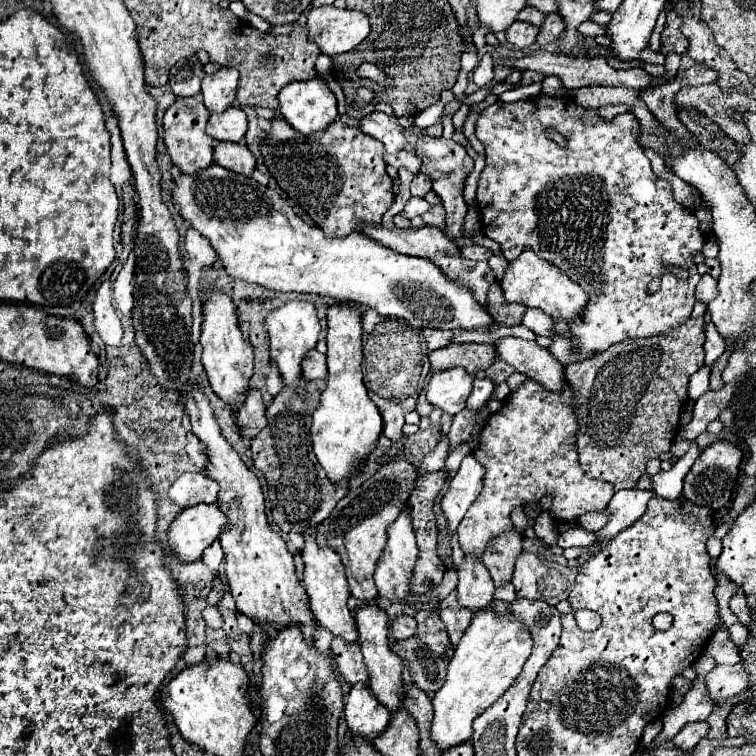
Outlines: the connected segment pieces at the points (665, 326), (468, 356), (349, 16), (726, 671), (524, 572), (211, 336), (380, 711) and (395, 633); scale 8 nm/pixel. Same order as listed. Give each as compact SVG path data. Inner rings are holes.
M545 94L525 102L503 104L501 108L493 104L479 114L475 124L475 136L487 156L477 184L483 234L501 246L507 260L517 258L521 248L531 246L537 256L565 270L589 294L583 318L569 324L575 354L599 354L627 338L665 334L673 326L683 324L695 304L695 286L701 276L689 256L703 248L705 236L699 232L693 210L675 202L671 184L651 172L651 162L633 136L637 126L639 122L633 114L619 114L611 122L605 122L597 110L581 108L569 96L557 98ZM549 128L569 140L567 148L559 148L545 136ZM665 264L687 268L689 278L681 280L665 272ZM655 276L661 278L661 288L655 294L647 294L647 284Z
M449 344L445 348L433 350L429 354L429 362L433 372L461 366L471 376L479 370L487 370L497 358L497 350L493 344Z
M335 6L311 8L307 16L311 40L327 56L339 56L353 50L369 34L369 18L359 10L337 10Z
M743 662L733 666L715 666L705 676L705 686L715 706L725 702L727 698L745 692L749 684L751 684L751 672L745 668Z
M521 552L515 562L511 584L515 586L519 598L533 598L545 600L547 604L557 604L561 600L567 600L575 576L577 568L541 560L533 552Z
M209 290L209 296L203 302L203 322L199 342L203 346L201 362L207 372L211 388L223 402L227 402L233 410L237 410L245 398L247 382L253 374L253 346L239 328L233 300L219 290Z
M359 684L351 688L349 698L347 698L347 704L345 704L345 722L347 722L349 732L351 732L355 738L375 740L377 736L381 736L381 734L387 730L389 718L391 718L389 710L377 702L377 698L371 694L369 688L361 688Z
M397 616L391 620L389 628L391 628L391 636L395 640L405 640L405 638L413 636L417 626L415 626L415 620L411 616Z

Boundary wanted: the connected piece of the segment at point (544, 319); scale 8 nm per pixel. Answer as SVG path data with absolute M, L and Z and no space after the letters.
M527 308L527 312L523 314L523 326L531 328L537 336L555 336L553 320L537 308Z

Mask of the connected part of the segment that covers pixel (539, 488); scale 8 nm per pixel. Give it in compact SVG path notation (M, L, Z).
M525 380L517 392L503 400L503 408L487 418L481 432L481 446L475 452L485 466L483 490L457 526L459 544L465 554L481 558L487 542L511 528L511 510L545 494L553 496L551 516L557 522L575 522L581 512L607 508L613 486L603 480L591 480L581 472L575 448L577 420L571 408L571 388L561 394L545 392L533 380Z

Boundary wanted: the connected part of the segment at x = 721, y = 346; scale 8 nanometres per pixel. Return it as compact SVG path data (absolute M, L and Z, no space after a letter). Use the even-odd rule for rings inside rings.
M705 312L705 320L707 320L707 328L705 328L705 366L713 368L713 364L717 362L717 358L725 352L725 342L721 340L721 336L717 336L717 330L713 328L713 324L709 324L709 312Z

